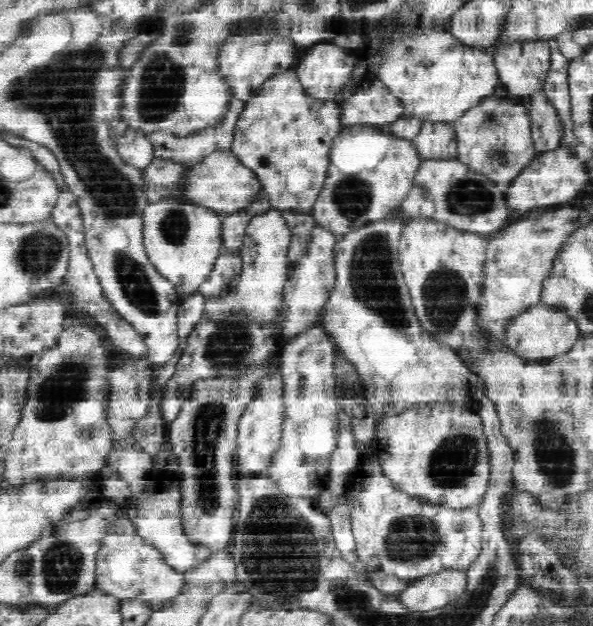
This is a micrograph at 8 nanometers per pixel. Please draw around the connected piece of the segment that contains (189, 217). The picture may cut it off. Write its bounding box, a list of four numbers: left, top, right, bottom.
[143,197,225,297]

